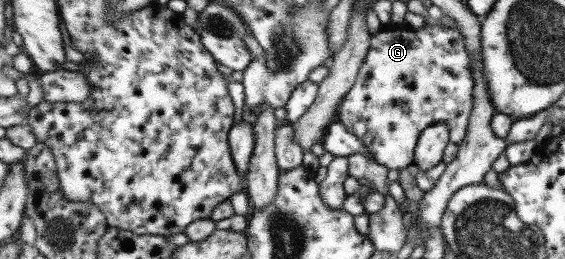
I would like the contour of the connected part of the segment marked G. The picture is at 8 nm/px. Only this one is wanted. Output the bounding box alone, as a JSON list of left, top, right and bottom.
[338,22,474,170]

